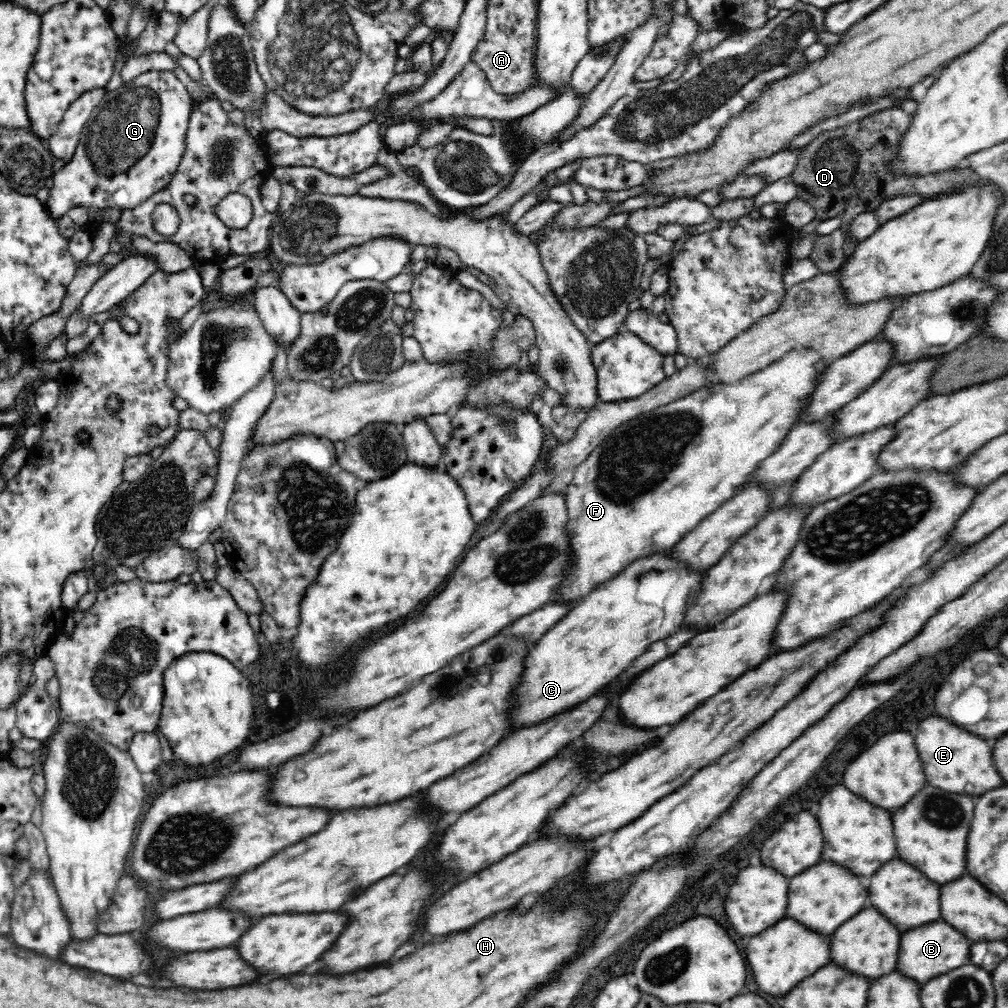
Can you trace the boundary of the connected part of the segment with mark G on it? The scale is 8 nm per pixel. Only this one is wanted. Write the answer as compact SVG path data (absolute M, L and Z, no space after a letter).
M172 71L144 72L130 82L123 82L115 90L106 90L80 131L74 156L53 173L51 197L44 202L48 215L55 220L74 207L132 210L156 192L164 190L184 156L191 108L191 95Z

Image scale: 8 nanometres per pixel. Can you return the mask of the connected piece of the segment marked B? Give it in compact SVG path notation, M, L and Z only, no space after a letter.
M932 922L922 928L910 930L902 934L902 948L898 948L898 972L902 976L910 976L918 982L928 982L940 974L960 968L968 960L970 944L964 936L960 936L950 924L946 922Z

